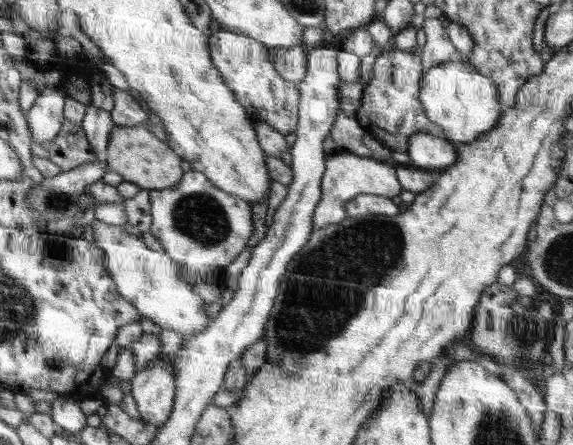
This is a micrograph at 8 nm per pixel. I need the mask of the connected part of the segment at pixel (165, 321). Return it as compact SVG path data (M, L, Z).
M97 218L92 226L94 240L106 250L106 262L110 262L110 274L114 274L118 290L122 290L122 296L135 306L142 318L163 329L180 332L186 338L200 334L209 325L204 301L194 293L190 283L176 276L172 266L164 266L164 253L148 248L141 237L128 233L124 226L106 224Z

